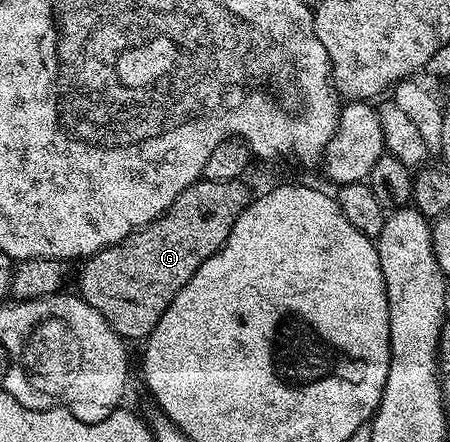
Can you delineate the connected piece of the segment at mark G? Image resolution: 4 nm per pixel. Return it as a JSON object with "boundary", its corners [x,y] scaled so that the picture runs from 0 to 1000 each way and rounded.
{"boundary":[[[442,407],[433,416],[424,416],[407,434],[398,434],[398,443],[389,443],[389,452],[376,464],[367,482],[353,486],[351,493],[336,507],[327,507],[313,520],[302,520],[291,534],[282,534],[264,552],[240,557],[236,566],[224,566],[216,575],[202,575],[196,584],[178,595],[180,613],[171,620],[171,647],[176,672],[193,688],[202,688],[202,697],[211,697],[211,706],[220,706],[229,715],[229,724],[238,724],[238,733],[247,733],[247,742],[264,758],[264,762],[293,769],[320,769],[331,762],[331,753],[344,742],[344,733],[353,733],[353,724],[362,715],[362,706],[371,706],[371,697],[380,688],[380,679],[404,656],[416,643],[416,633],[424,633],[424,624],[433,624],[433,615],[442,615],[442,606],[469,579],[478,579],[478,570],[491,566],[491,557],[504,543],[504,534],[513,525],[513,516],[522,507],[522,498],[531,498],[531,489],[547,475],[558,455],[558,437],[542,421],[542,410],[529,407],[524,412],[460,412]]]}

